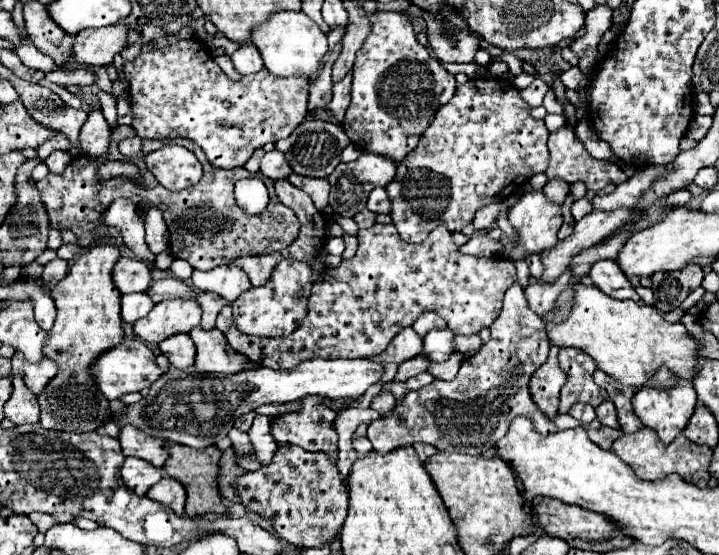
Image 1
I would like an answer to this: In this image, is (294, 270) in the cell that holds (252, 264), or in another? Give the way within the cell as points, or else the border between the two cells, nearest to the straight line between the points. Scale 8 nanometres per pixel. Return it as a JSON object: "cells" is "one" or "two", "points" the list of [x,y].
{"cells":"two","points":[[253,286],[261,287],[265,285],[270,280],[277,262],[289,257]]}

